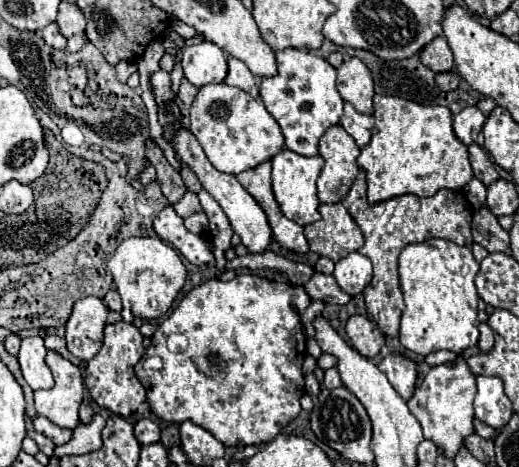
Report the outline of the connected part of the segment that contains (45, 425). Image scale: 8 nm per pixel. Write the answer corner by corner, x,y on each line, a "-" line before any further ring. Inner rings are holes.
36,416
36,418
34,418
34,428
36,428
36,432
42,432
44,436
48,436
56,446
66,444
66,442
72,438
72,430
58,428
56,424
52,424
50,420
46,420
46,418
42,418
42,416

